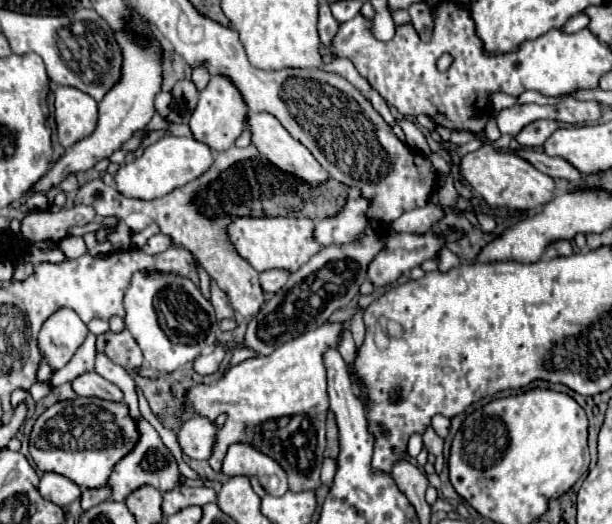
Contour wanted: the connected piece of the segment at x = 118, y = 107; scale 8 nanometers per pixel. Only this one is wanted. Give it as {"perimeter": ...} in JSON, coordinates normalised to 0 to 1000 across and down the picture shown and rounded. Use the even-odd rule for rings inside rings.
{"perimeter":[[[188,63],[188,71],[201,94],[198,155],[162,197],[158,246],[142,265],[132,265],[119,281],[113,281],[106,288],[106,296],[83,319],[83,326],[54,357],[54,368],[47,372],[47,403],[74,403],[77,399],[77,365],[83,357],[96,353],[109,334],[142,326],[158,307],[175,303],[188,284],[194,284],[204,269],[211,269],[221,250],[234,246],[253,219],[250,193],[253,193],[253,181],[263,174],[263,135],[266,135],[263,82],[247,78],[237,90],[227,90],[204,63]]]}

